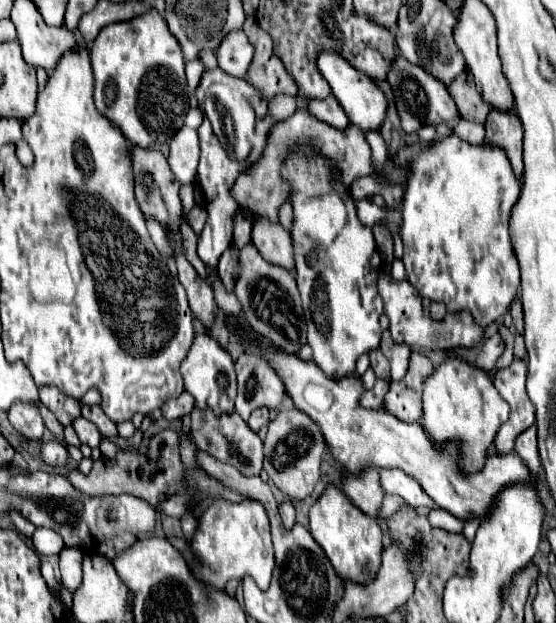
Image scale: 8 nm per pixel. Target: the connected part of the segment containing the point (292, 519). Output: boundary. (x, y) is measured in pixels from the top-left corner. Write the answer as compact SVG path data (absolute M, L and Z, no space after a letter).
M292 501L280 503L280 517L282 517L282 523L286 525L286 529L294 527L294 523L296 523L296 509L294 509Z

